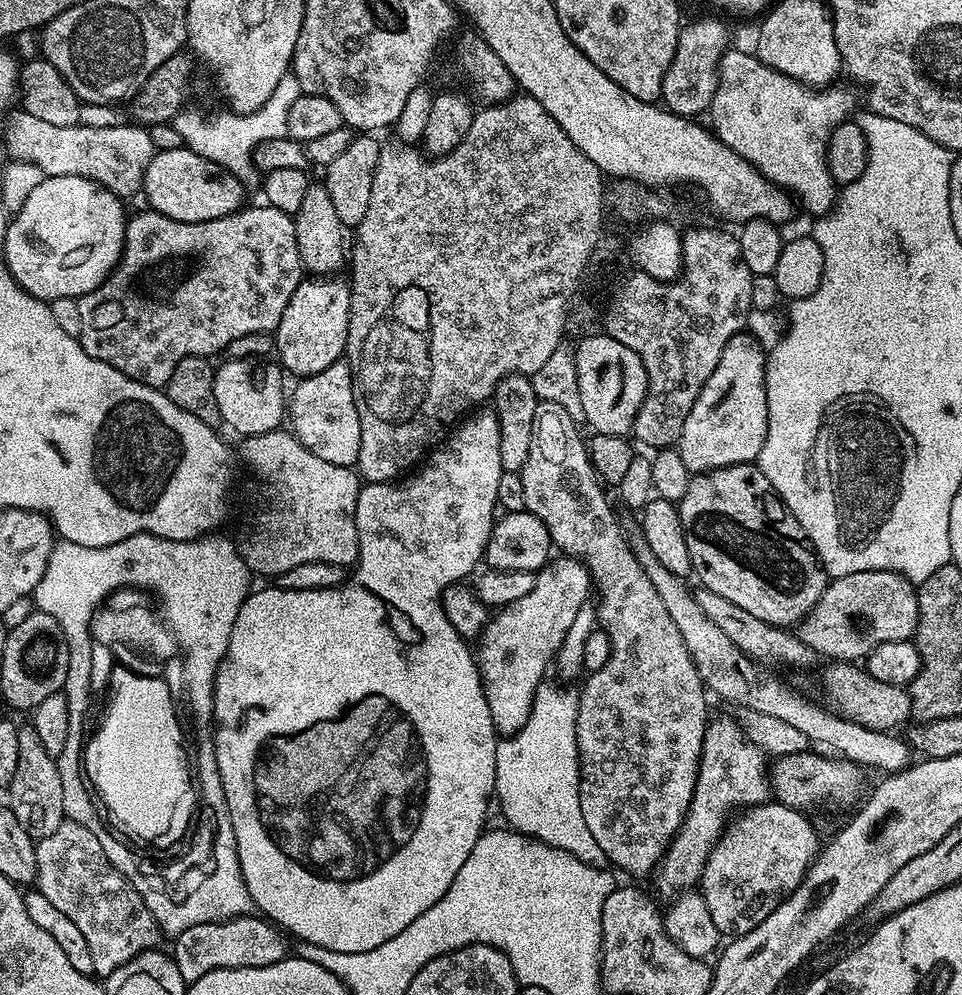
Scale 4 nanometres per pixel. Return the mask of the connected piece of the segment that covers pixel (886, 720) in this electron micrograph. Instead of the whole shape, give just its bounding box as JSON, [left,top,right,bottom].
[824,662,912,733]

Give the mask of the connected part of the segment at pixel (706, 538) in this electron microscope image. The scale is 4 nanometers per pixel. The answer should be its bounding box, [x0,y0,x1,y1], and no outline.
[678,463,830,629]

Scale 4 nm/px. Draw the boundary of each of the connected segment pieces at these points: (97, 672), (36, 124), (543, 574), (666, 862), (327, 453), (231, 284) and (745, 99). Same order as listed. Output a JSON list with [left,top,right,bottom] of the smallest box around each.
[[34,532,254,938],[4,111,158,198],[478,554,590,738],[658,716,770,893],[286,359,362,468],[78,202,302,389],[710,50,857,218]]

